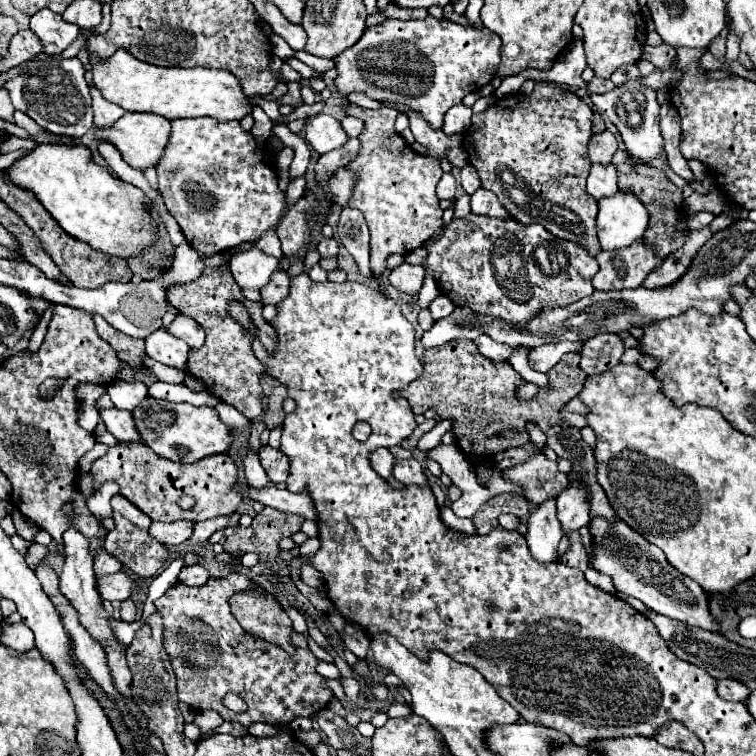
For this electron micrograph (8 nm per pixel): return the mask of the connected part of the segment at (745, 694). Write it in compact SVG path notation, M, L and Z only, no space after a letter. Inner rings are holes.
M733 678L719 680L717 682L717 692L723 700L733 700L733 702L745 702L745 698L749 698L749 694L751 694L751 690L745 684L741 684Z

